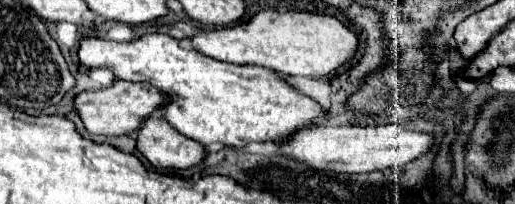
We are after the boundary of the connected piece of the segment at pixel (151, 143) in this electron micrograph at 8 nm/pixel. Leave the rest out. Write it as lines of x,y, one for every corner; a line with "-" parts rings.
151,114
137,130
137,148
155,168
193,168
205,160
205,146
177,132
167,120

